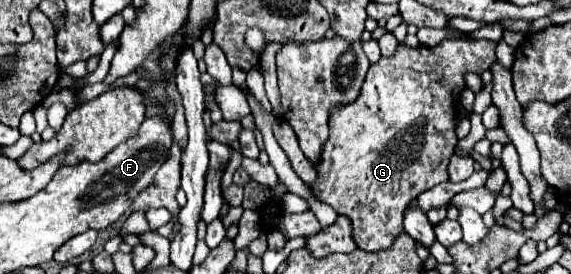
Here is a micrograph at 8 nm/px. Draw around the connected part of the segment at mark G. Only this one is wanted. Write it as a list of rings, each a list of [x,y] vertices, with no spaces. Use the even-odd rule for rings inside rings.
[[[443,39],[437,47],[399,45],[391,57],[381,57],[377,63],[371,63],[361,95],[351,105],[341,107],[341,111],[333,111],[329,119],[331,135],[323,147],[321,167],[317,167],[319,179],[311,189],[340,216],[329,229],[321,229],[315,237],[309,237],[307,249],[313,257],[351,253],[357,247],[365,251],[381,251],[403,233],[403,211],[417,199],[417,195],[421,195],[421,191],[449,179],[447,167],[459,141],[455,133],[455,115],[461,99],[459,95],[467,87],[465,75],[481,75],[487,71],[497,61],[495,49],[497,41],[489,39]],[[361,121],[369,121],[369,127],[359,129],[359,125],[363,125]]]

